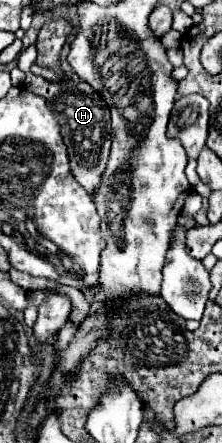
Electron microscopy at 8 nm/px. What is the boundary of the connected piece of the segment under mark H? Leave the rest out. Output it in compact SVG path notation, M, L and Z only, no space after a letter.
M34 45L22 50L18 56L18 68L24 71L25 87L33 93L39 93L47 99L49 109L53 111L55 119L61 123L61 133L65 139L65 145L69 149L69 161L71 161L71 173L79 181L81 187L87 189L87 193L93 193L97 185L101 183L101 173L105 169L105 161L109 157L111 147L111 119L109 119L109 107L103 101L103 97L93 91L87 83L47 83L43 77L33 75L30 68L37 58L37 50Z

